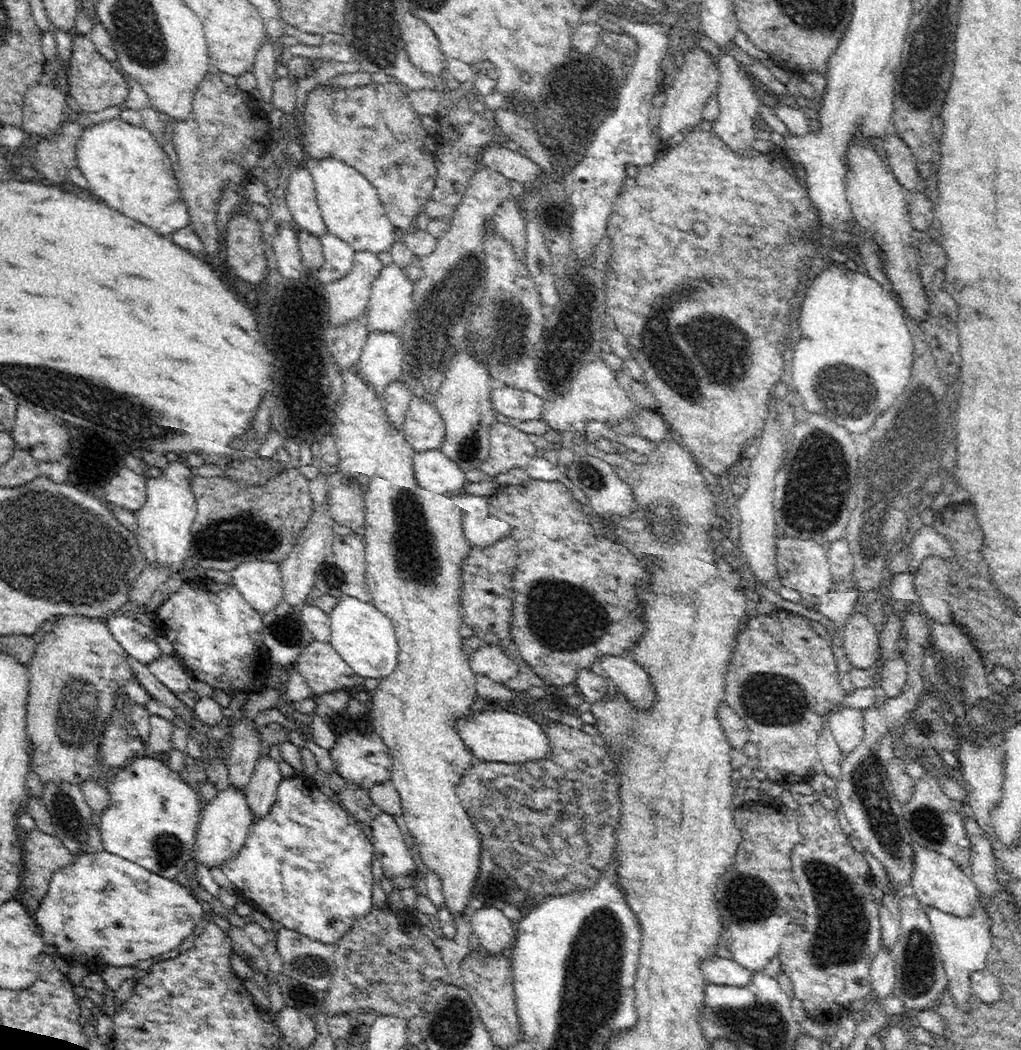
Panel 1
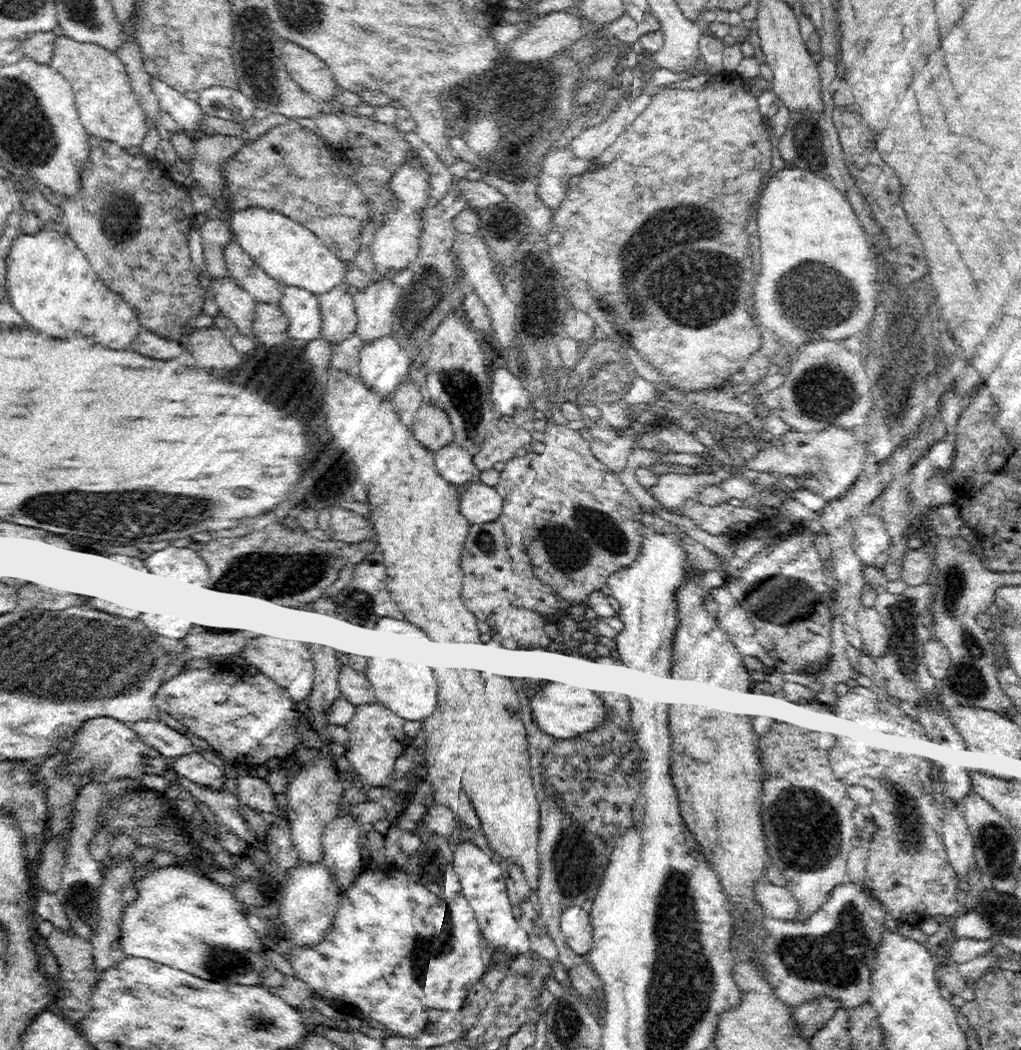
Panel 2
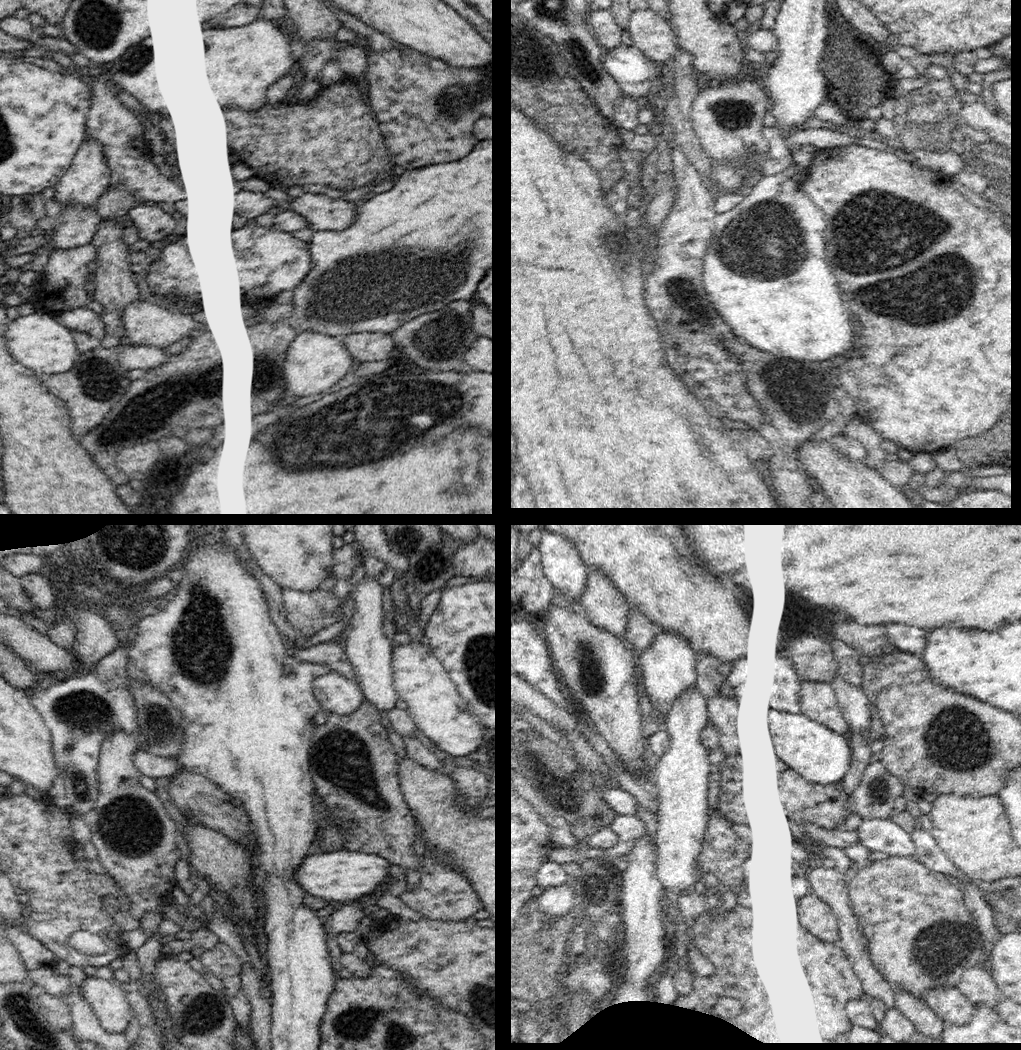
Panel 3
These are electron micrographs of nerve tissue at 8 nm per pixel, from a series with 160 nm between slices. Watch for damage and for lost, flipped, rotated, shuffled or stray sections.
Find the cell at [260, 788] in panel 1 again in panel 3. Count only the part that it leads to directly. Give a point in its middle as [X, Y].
[77, 222]

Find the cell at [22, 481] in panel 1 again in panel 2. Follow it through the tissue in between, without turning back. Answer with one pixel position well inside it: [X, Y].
[2, 599]

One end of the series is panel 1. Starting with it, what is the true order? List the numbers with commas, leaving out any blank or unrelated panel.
1, 2, 3

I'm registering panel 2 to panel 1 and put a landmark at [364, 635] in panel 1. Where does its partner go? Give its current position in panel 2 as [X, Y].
[400, 676]

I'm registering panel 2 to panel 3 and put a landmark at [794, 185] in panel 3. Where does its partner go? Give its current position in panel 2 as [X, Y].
[762, 355]

